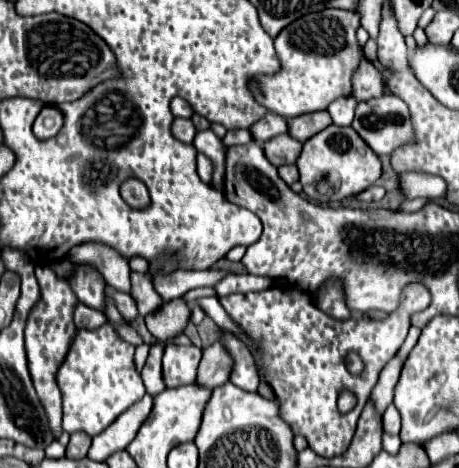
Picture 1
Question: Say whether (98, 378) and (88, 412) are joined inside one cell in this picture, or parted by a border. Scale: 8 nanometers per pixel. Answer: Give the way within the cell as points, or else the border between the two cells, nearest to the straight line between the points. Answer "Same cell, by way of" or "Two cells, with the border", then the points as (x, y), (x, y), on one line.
Same cell, by way of (101, 395)

